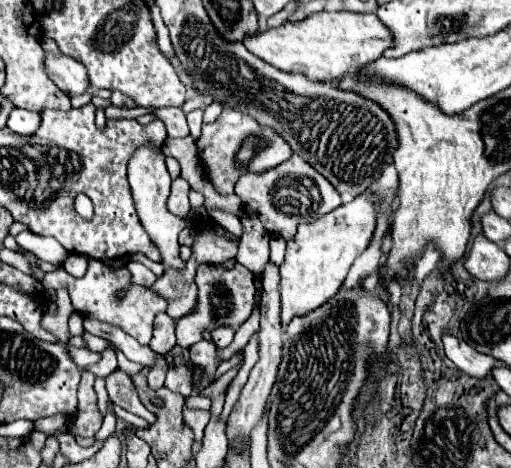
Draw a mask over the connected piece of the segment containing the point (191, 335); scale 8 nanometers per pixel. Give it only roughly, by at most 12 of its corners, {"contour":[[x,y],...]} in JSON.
{"contour":[[237,264],[197,268],[199,308],[177,322],[177,344],[239,328],[253,306],[253,274]]}

